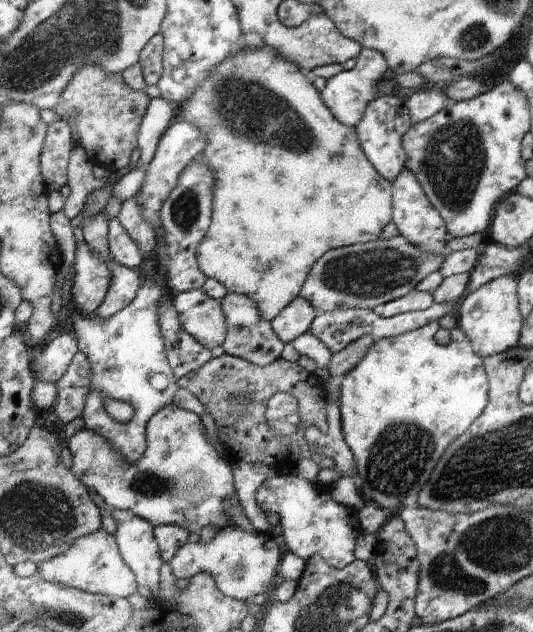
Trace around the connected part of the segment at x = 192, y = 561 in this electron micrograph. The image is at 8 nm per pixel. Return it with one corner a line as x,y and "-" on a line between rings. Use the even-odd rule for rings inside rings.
233,523
217,528
210,540
201,539
195,543
188,541
178,549
169,564
177,579
191,580
192,577
204,573
212,578
222,594
244,601
258,594
266,595
272,576
274,576
274,570
280,560
281,551
271,533
248,531
-
240,567
245,570
243,576
235,579
233,572

